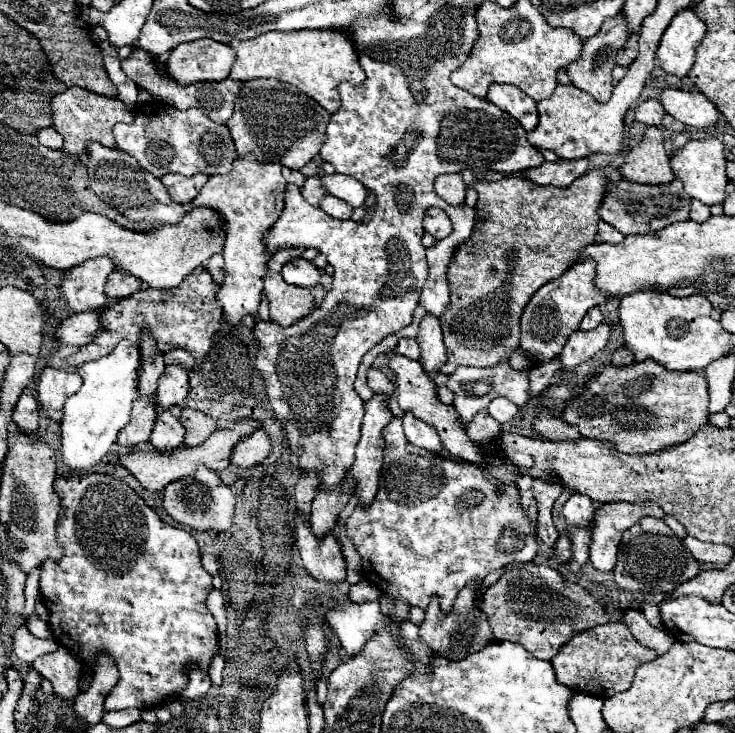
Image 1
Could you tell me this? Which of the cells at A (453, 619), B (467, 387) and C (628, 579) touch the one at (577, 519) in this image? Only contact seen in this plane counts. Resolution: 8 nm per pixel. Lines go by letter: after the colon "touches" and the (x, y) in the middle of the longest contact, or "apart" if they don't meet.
A: apart
B: apart
C: apart

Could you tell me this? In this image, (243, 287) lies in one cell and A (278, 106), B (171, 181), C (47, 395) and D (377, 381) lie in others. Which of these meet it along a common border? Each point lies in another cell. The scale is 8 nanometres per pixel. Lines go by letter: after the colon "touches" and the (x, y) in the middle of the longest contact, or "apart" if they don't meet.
A: touches (261, 160)
B: touches (198, 192)
C: apart
D: apart

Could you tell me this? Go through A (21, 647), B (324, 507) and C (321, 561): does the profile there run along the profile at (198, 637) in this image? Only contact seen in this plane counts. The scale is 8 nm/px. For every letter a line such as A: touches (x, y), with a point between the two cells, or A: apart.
A: touches (57, 641)
B: apart
C: apart

